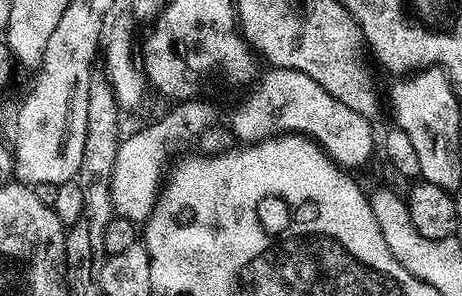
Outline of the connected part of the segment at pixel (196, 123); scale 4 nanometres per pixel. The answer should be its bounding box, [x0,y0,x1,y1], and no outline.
[111,98,213,225]

